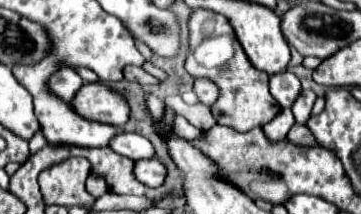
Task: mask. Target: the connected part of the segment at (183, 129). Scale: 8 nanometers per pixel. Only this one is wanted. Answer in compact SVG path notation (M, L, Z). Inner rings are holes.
M175 115L173 119L173 129L177 129L177 135L185 137L185 139L191 139L191 137L199 137L203 131L201 129L195 129L185 117L181 115Z

